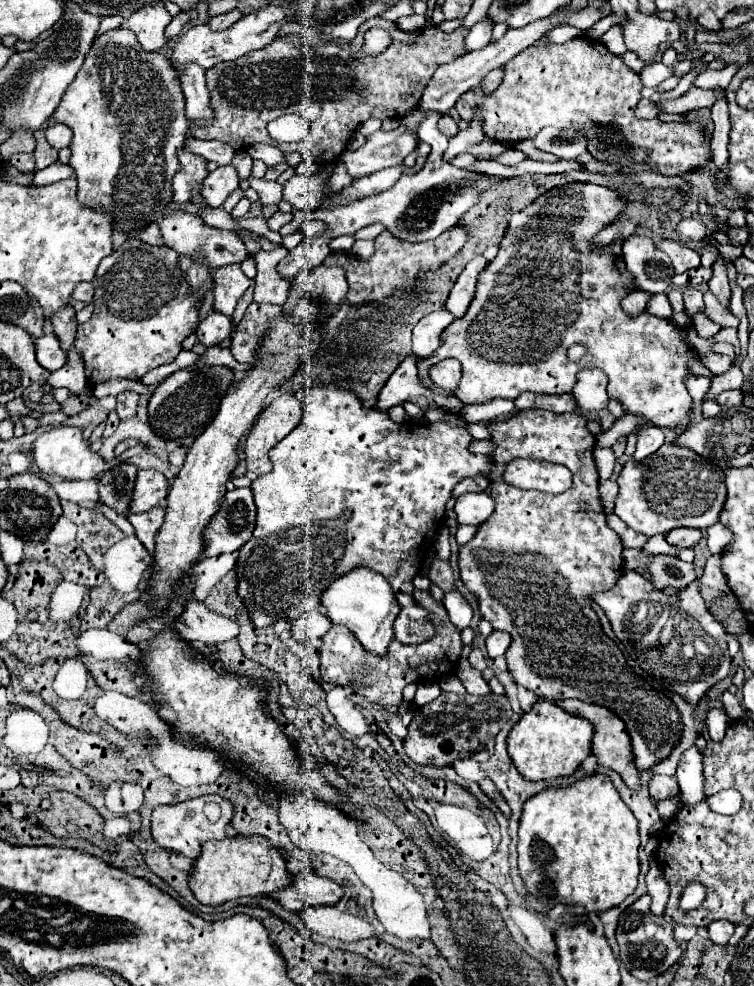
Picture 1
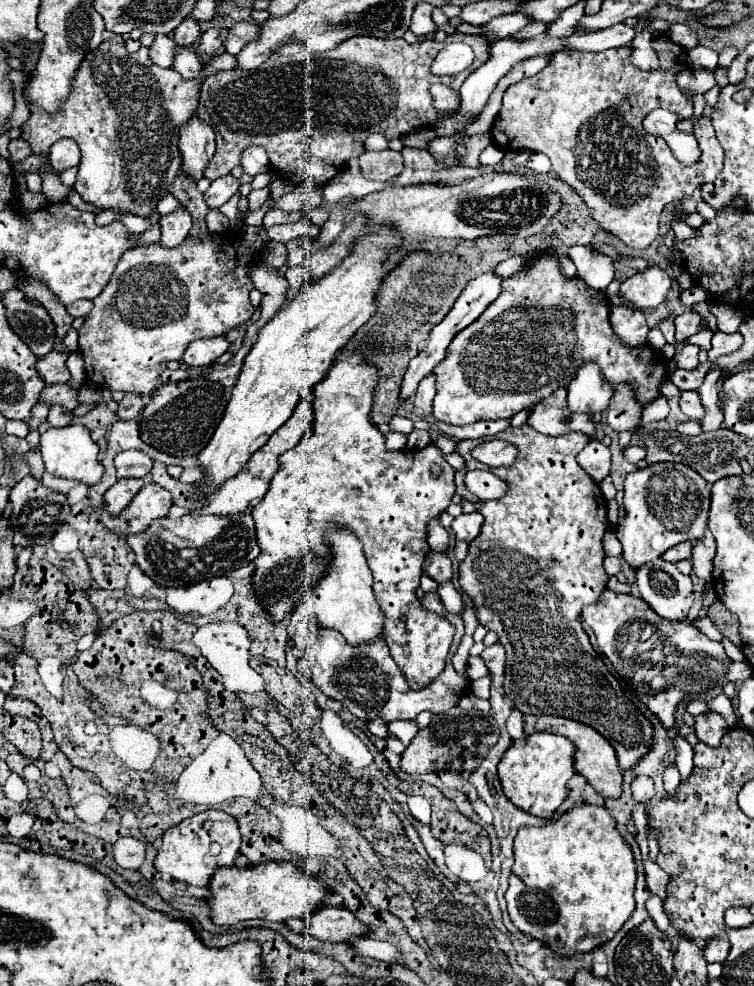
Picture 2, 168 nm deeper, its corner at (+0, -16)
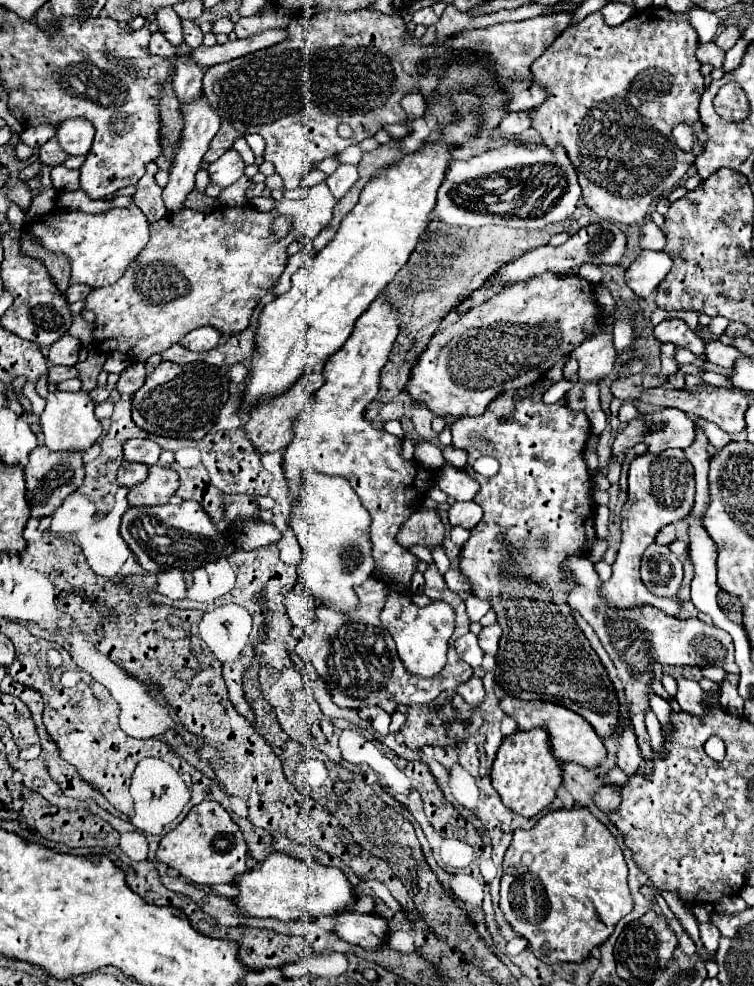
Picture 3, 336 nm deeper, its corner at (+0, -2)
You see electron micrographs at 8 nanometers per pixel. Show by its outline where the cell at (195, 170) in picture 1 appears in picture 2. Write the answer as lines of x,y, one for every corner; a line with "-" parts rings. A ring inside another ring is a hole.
196,116
180,132
180,154
182,154
182,172
192,180
198,182
214,154
214,130
200,122

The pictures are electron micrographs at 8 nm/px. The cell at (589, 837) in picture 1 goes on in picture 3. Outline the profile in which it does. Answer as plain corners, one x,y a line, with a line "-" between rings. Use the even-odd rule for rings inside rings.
574,806
570,810
554,810
550,814
546,814
544,818
538,820
538,824
532,828
532,830
516,830
514,832
514,840
512,844
508,846
506,850
506,856
504,856
504,876
502,876
502,882
500,882
500,910
506,918
506,922
512,926
512,930
526,938
528,940
528,946
532,948
532,952
536,954
536,958
540,958
544,964
556,964
556,962
584,962
590,954
590,950
594,946
600,946
602,942
608,940
608,936
614,932
616,924
632,910
632,896
630,896
630,890
628,890
628,868
626,868
626,862
624,862
624,856
622,856
622,850
616,842
616,838
608,832
608,828
596,820
588,808
580,808
580,806

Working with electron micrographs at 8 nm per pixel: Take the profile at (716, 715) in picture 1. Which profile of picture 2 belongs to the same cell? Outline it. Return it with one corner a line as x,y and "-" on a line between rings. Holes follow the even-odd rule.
710,712
710,714
704,714
704,716
696,716
696,736
708,744
708,746
718,746
724,732
728,730
724,718
716,712

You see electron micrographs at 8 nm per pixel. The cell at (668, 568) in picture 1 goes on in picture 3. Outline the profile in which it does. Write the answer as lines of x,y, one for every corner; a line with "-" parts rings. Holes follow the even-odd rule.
650,544
646,548
642,558
642,582
652,594
674,598
682,576
682,560
678,560
668,546

